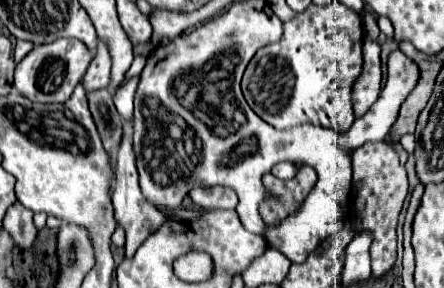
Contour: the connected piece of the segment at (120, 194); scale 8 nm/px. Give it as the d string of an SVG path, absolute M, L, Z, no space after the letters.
M124 120L124 140L120 140L120 148L118 148L118 162L116 162L116 182L114 182L114 190L112 190L112 204L114 204L114 212L116 212L116 220L118 224L126 230L126 258L132 258L134 252L140 248L140 244L146 240L146 236L150 236L152 232L156 232L160 228L160 224L164 224L166 216L152 206L140 192L138 186L138 172L136 172L136 160L134 160L134 152L132 152L132 122Z

